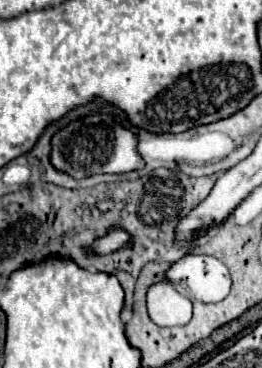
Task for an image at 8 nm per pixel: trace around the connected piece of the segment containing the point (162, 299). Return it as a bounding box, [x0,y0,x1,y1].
[147,279,191,327]

